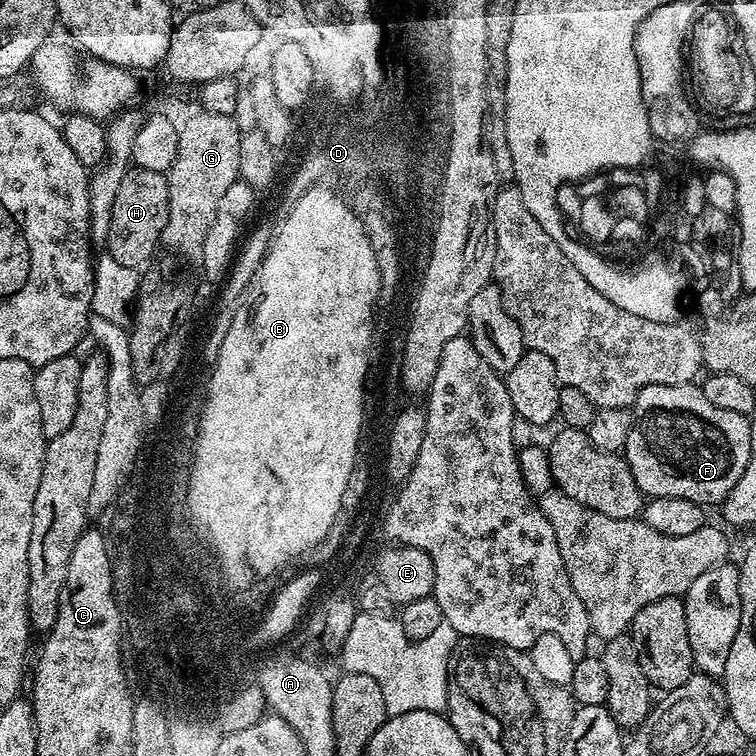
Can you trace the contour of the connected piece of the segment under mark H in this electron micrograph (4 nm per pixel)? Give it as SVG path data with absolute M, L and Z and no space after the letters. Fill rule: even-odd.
M129 167L114 197L114 214L110 218L106 252L124 268L135 270L142 267L155 254L156 247L161 247L169 210L170 186L167 175L158 170Z

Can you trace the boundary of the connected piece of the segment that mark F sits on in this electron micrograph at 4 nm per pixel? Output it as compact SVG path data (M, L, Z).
M691 384L646 386L636 396L630 438L622 456L645 497L690 498L690 502L719 505L734 490L750 462L750 420L734 410L721 410L706 399L703 387Z

